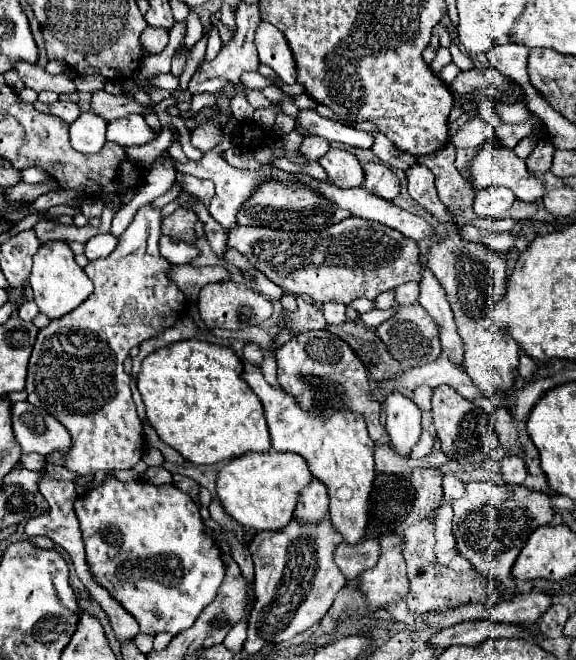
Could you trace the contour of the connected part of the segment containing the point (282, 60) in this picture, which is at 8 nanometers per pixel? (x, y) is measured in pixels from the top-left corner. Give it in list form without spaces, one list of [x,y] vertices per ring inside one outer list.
[[[259,22],[255,32],[255,46],[261,64],[271,66],[283,82],[295,82],[295,60],[283,34],[269,22]]]

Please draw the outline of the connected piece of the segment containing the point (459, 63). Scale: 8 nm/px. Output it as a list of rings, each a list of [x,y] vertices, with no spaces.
[[[452,42],[450,47],[452,62],[461,70],[466,71],[473,68],[471,60],[463,54],[456,43]]]

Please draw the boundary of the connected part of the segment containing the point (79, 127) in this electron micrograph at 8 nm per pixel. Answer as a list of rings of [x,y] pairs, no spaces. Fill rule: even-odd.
[[[81,114],[69,130],[71,146],[81,154],[99,152],[105,144],[105,128],[107,120],[99,118],[97,114]]]

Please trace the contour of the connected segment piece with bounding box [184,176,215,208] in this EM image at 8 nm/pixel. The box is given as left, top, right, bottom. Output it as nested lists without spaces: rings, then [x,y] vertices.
[[[187,176],[184,182],[184,190],[196,195],[204,206],[208,208],[211,198],[215,195],[214,183],[207,179],[192,176]]]

